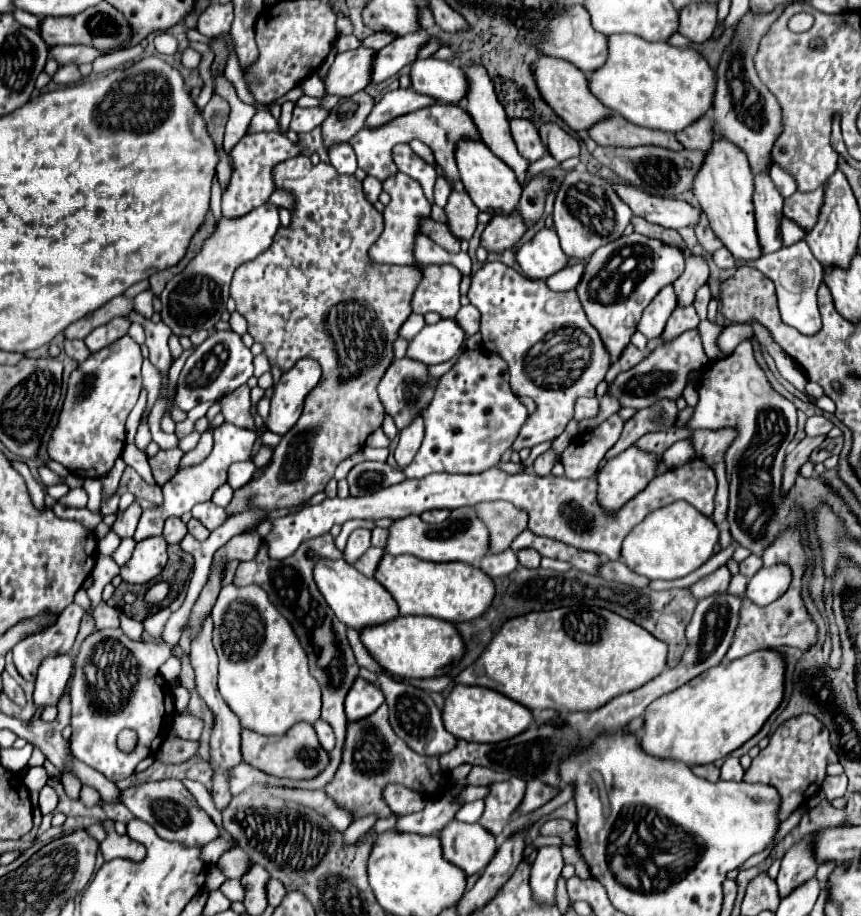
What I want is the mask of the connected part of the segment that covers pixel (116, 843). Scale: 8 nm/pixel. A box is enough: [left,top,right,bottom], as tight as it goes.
[101,819,145,861]

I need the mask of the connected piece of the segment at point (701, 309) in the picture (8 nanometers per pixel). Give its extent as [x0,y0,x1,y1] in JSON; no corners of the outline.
[693,284,711,320]

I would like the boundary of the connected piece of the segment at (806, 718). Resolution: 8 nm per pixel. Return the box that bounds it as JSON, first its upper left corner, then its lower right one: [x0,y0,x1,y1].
[745,715,837,821]

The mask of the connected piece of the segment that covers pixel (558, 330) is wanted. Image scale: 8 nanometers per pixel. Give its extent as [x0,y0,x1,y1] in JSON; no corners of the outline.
[467,261,609,451]

